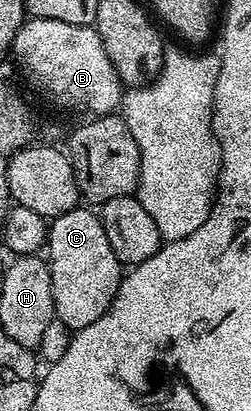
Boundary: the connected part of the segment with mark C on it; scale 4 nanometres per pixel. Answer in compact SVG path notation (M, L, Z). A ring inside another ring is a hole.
M77 206L66 214L51 217L46 241L56 319L73 333L81 332L90 322L98 322L106 314L122 279L122 265L114 258L114 250L110 250L104 223L91 207L84 207L88 206Z

